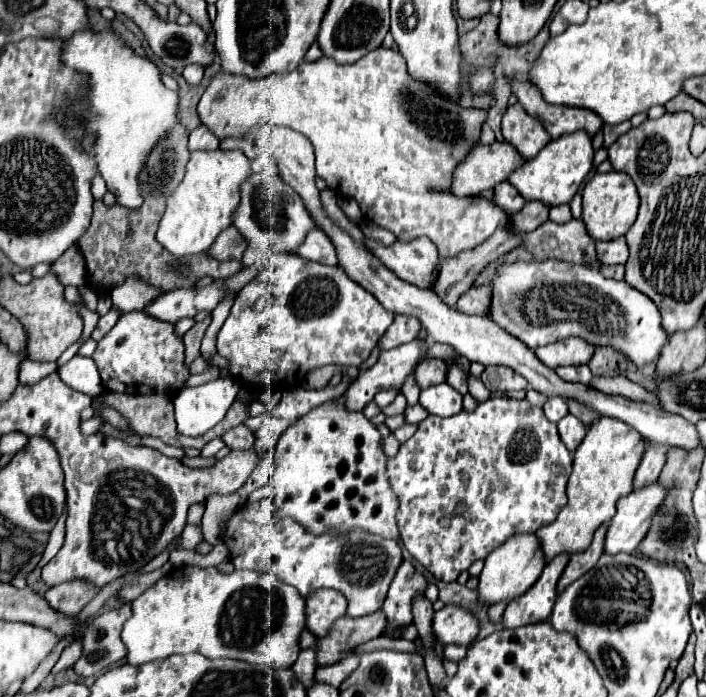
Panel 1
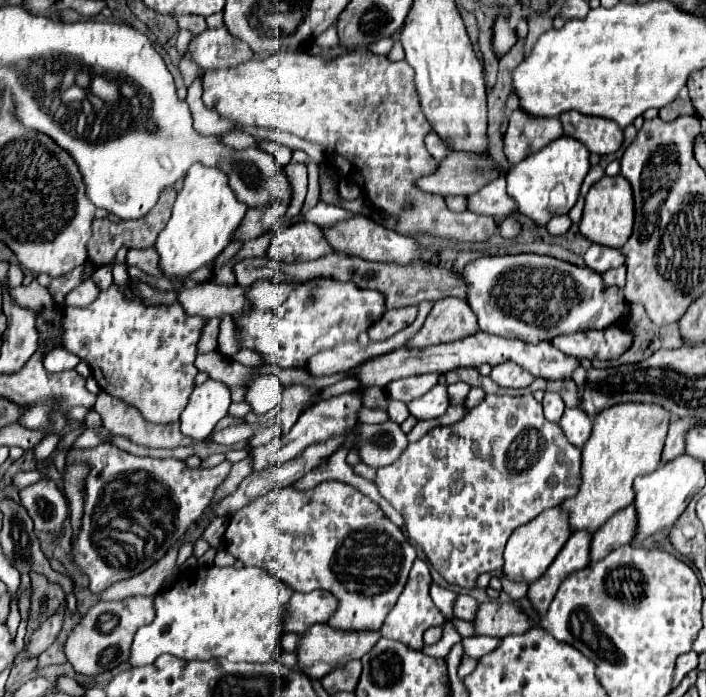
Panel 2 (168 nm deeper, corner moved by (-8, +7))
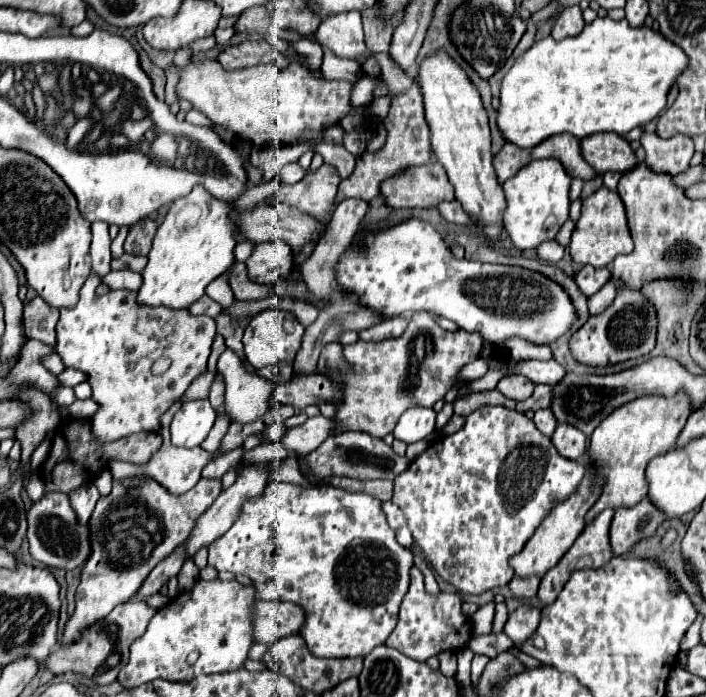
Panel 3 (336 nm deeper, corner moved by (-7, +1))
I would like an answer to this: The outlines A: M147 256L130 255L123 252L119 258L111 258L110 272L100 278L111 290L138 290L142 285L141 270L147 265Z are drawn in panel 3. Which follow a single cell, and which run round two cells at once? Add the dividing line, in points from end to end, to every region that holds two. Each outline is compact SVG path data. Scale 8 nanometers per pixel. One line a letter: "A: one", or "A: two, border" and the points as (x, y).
A: two, border (110, 271), (127, 269), (139, 272)

